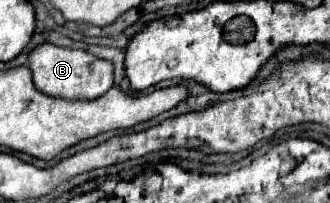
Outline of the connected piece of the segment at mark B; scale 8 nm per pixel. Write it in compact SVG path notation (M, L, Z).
M41 44L27 56L27 66L33 74L33 84L47 96L65 100L93 100L105 94L113 86L113 64L91 56L83 50L59 48L53 44Z

